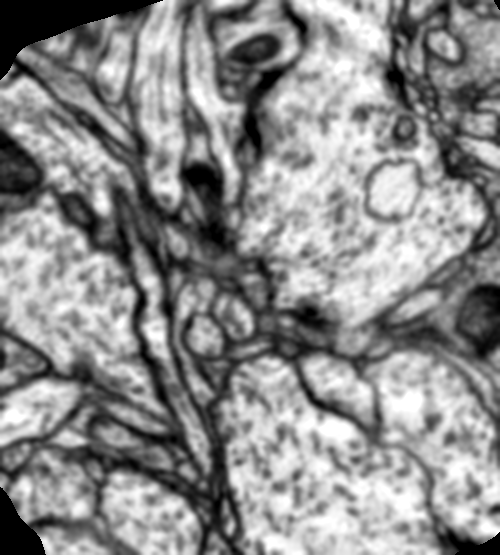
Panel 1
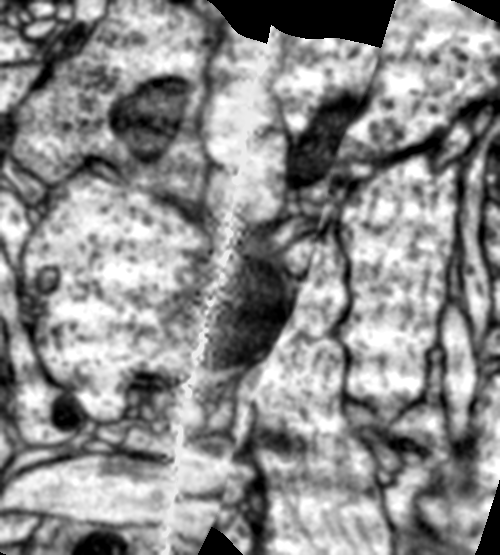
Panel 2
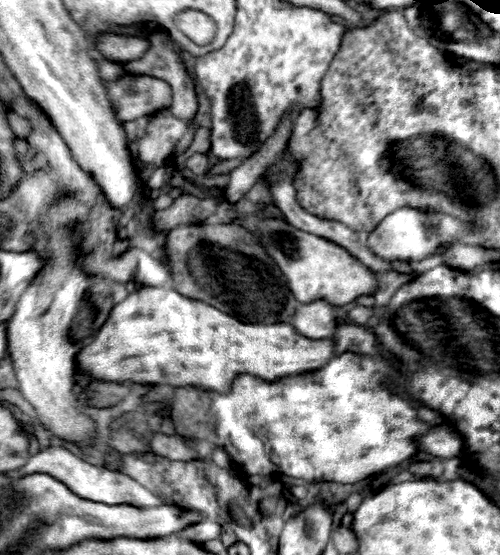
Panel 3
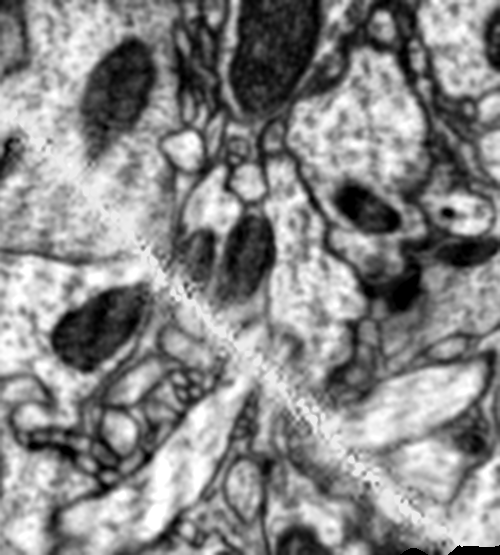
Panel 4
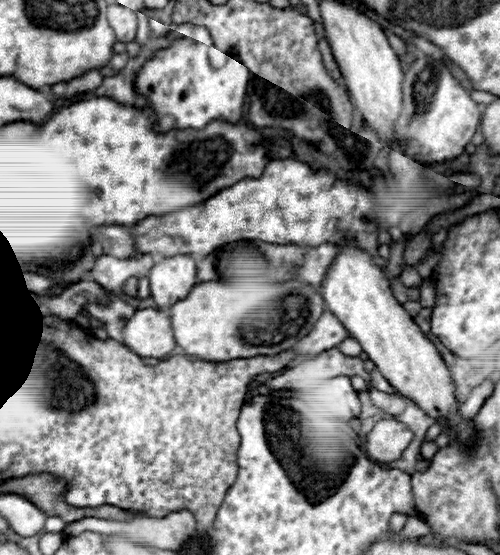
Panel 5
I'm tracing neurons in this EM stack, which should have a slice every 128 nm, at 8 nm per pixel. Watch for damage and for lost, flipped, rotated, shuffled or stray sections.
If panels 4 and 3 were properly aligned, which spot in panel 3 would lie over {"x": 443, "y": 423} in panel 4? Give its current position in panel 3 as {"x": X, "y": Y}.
{"x": 42, "y": 428}

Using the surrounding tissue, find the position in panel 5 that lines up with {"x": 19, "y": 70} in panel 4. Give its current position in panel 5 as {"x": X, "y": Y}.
{"x": 40, "y": 488}

